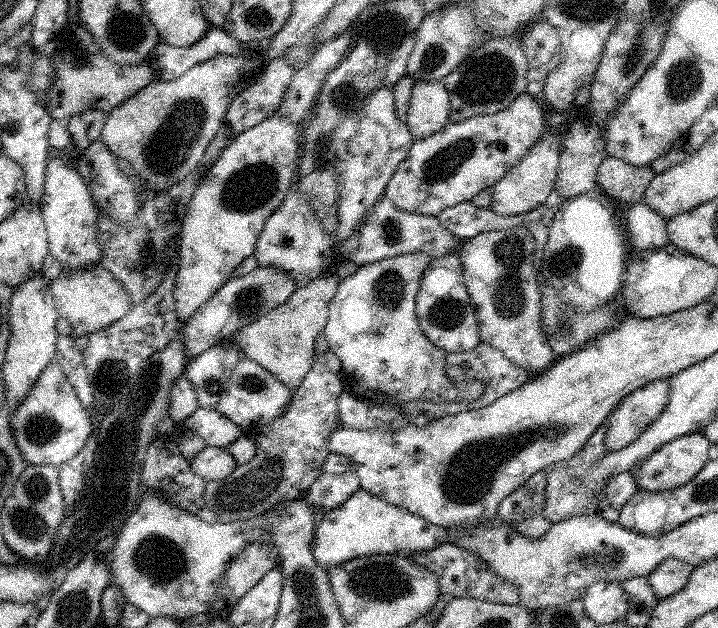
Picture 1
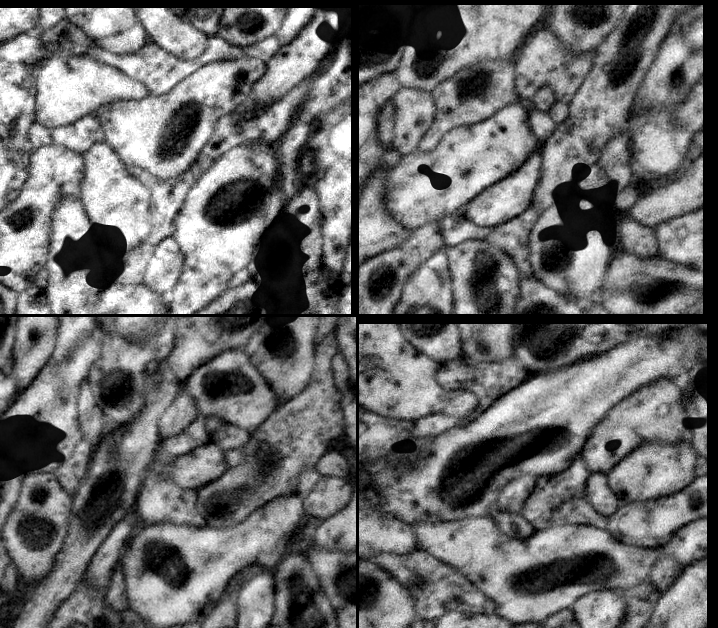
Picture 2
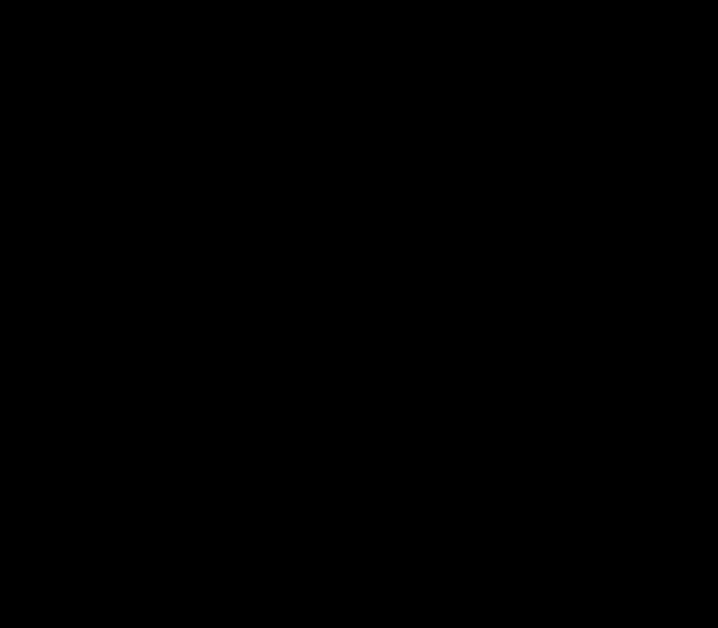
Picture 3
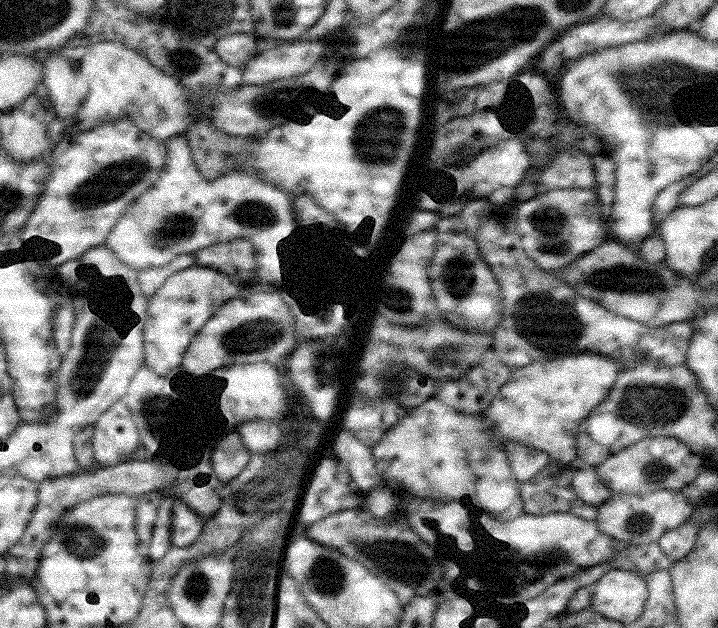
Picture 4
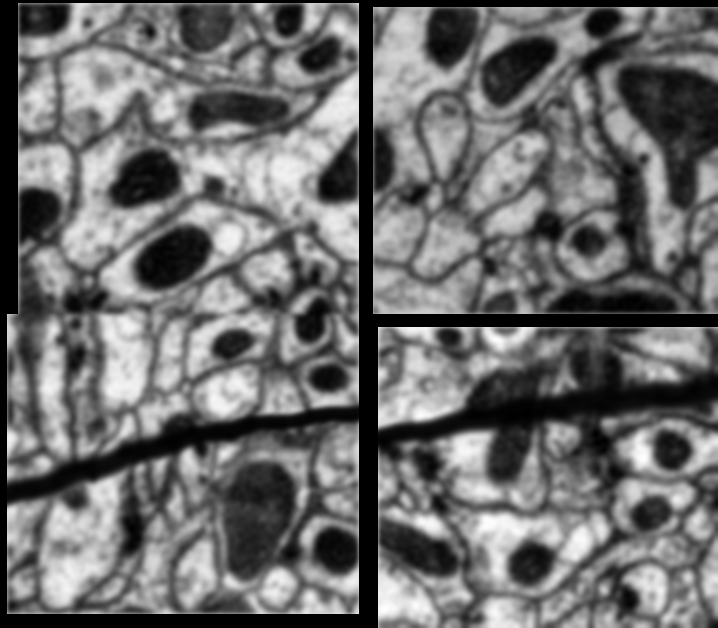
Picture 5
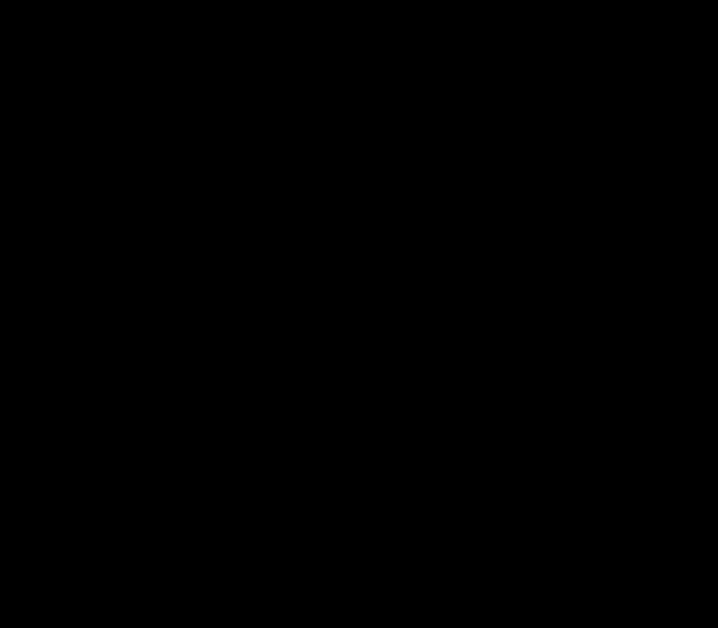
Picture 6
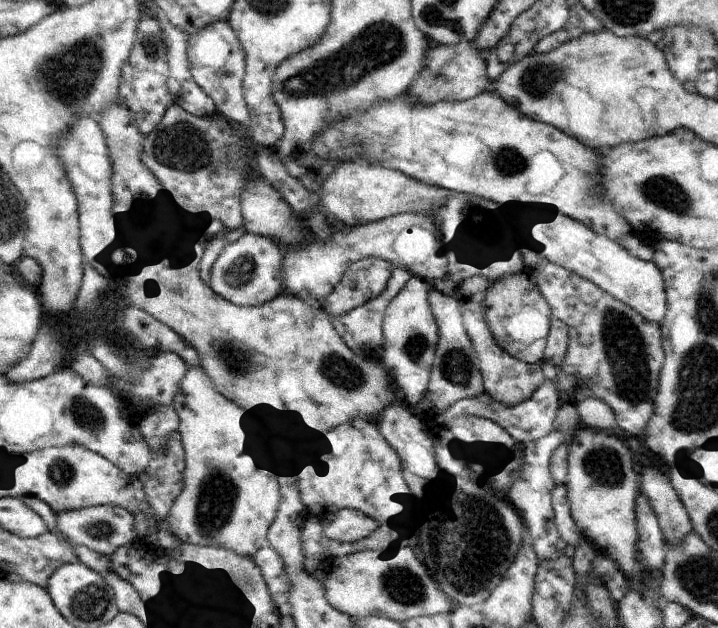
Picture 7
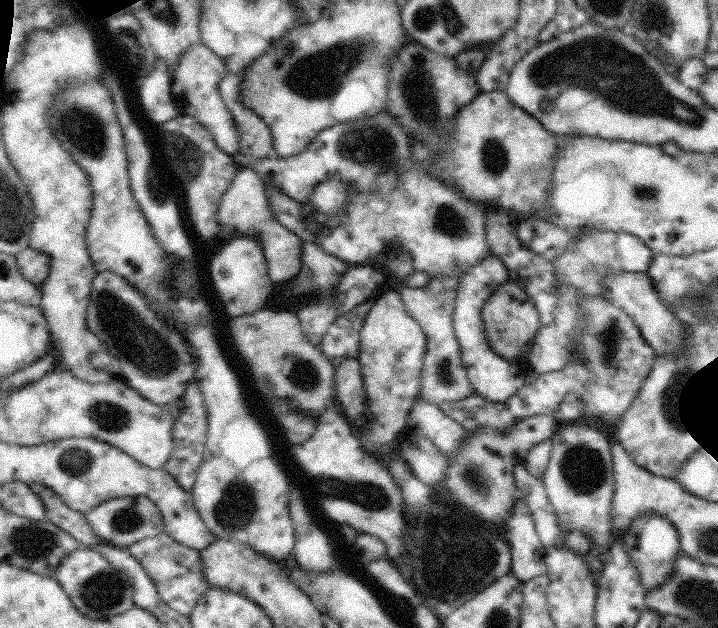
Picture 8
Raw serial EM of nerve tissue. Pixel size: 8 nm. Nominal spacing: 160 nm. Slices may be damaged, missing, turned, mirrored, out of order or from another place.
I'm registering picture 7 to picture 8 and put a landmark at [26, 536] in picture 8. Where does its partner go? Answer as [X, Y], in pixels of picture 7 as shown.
[12, 544]

